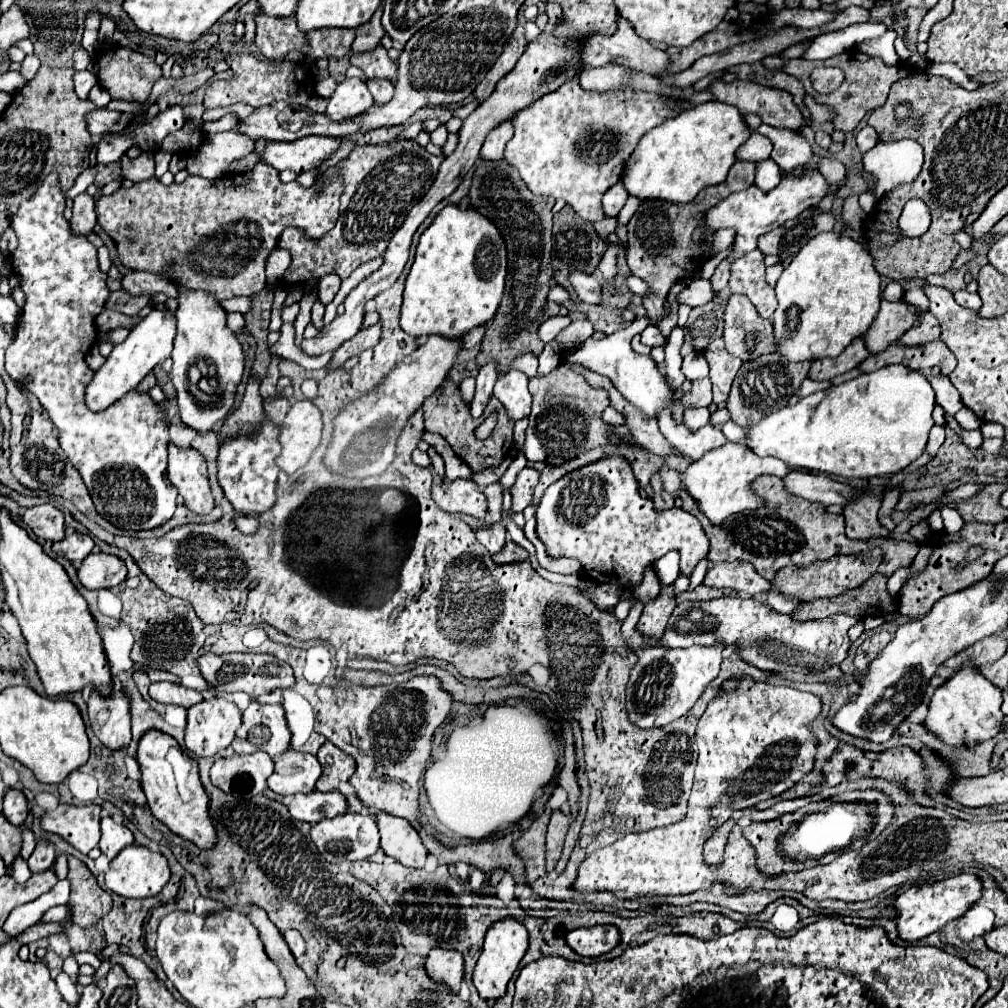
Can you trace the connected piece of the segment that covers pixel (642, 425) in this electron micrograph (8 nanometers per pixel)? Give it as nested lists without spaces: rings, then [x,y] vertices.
[[[571,366],[571,368],[587,374],[587,382],[591,386],[607,386],[607,390],[611,394],[611,406],[615,406],[619,412],[625,414],[627,428],[631,430],[631,436],[637,440],[639,446],[643,446],[643,448],[647,448],[647,450],[651,450],[653,454],[659,454],[659,456],[671,456],[671,454],[679,456],[679,452],[675,452],[673,446],[667,442],[667,438],[663,438],[663,434],[659,432],[657,420],[647,418],[637,406],[631,406],[631,402],[627,402],[615,390],[615,386],[611,384],[609,378],[603,378],[601,374],[591,374],[591,370],[583,370],[581,366]]]

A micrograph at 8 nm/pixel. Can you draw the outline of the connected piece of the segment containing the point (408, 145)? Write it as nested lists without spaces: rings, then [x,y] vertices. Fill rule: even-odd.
[[[393,140],[385,146],[357,146],[343,160],[345,192],[335,228],[329,230],[321,242],[303,242],[303,234],[293,228],[281,234],[277,248],[291,252],[291,266],[281,276],[281,284],[287,288],[305,286],[311,278],[319,280],[331,272],[345,280],[357,266],[383,254],[391,234],[399,230],[407,212],[431,188],[441,162],[441,156],[429,154],[411,140]]]

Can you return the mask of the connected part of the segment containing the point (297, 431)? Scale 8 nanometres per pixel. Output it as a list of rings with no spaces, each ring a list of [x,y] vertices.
[[[301,400],[293,404],[279,430],[281,454],[275,458],[279,470],[291,476],[295,470],[305,466],[311,452],[321,442],[321,428],[321,412],[313,402]]]

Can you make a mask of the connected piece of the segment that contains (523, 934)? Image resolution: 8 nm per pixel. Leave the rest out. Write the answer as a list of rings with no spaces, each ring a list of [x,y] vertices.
[[[507,918],[507,920],[497,922],[487,932],[485,944],[483,944],[483,950],[481,950],[481,956],[479,956],[477,966],[475,966],[475,972],[473,972],[473,984],[475,984],[475,988],[477,988],[477,992],[479,992],[479,996],[483,1000],[499,1000],[499,998],[505,996],[507,984],[513,978],[515,970],[519,968],[519,962],[525,956],[527,946],[529,946],[527,930],[525,930],[523,924],[515,922],[513,918]]]

